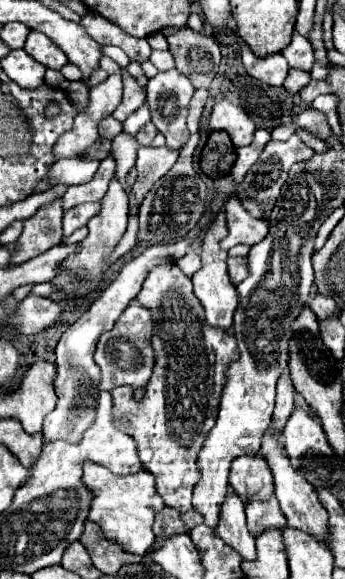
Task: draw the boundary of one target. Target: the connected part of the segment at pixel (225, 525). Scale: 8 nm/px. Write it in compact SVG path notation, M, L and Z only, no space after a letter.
M229 492L225 502L221 504L221 516L217 524L217 532L225 544L231 544L245 560L255 558L255 538L247 530L247 522L243 516L245 502L241 496Z

